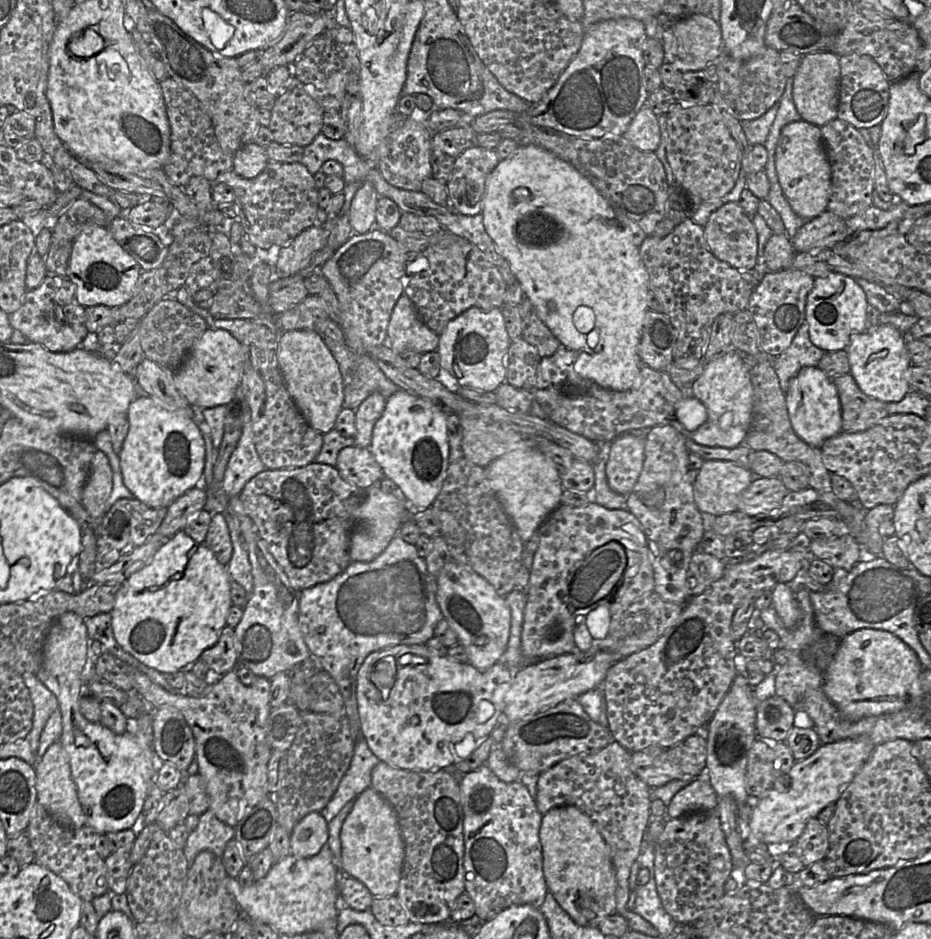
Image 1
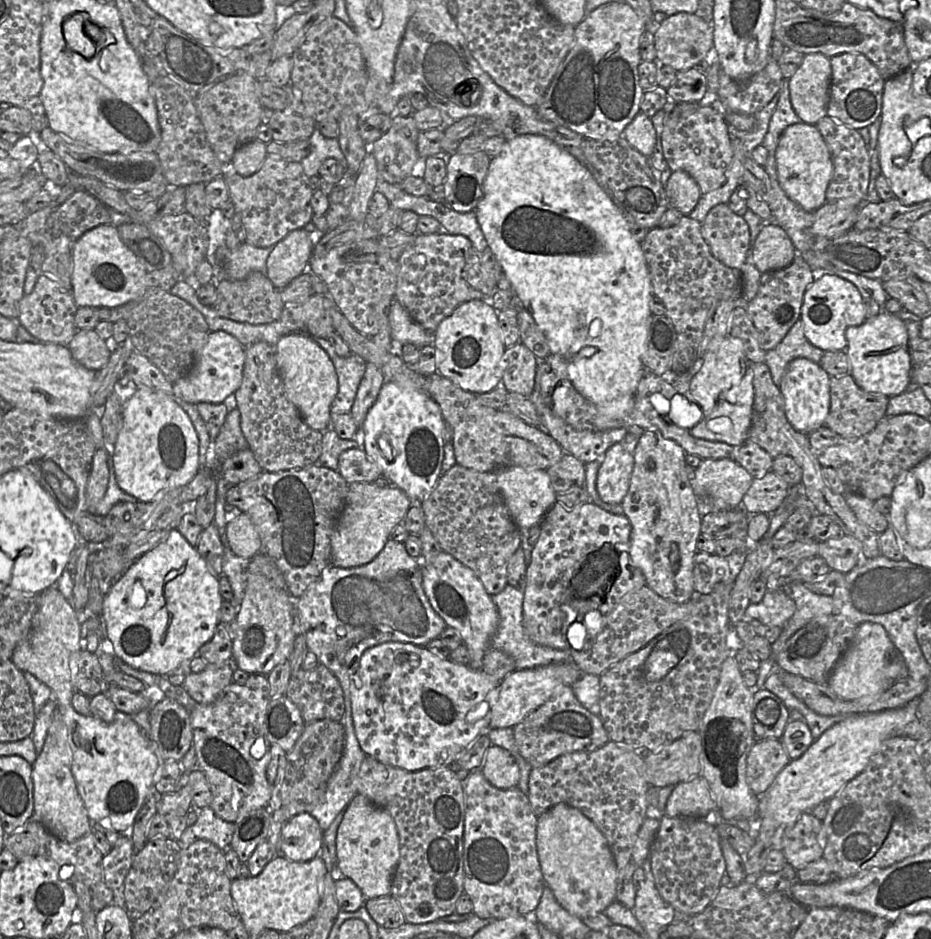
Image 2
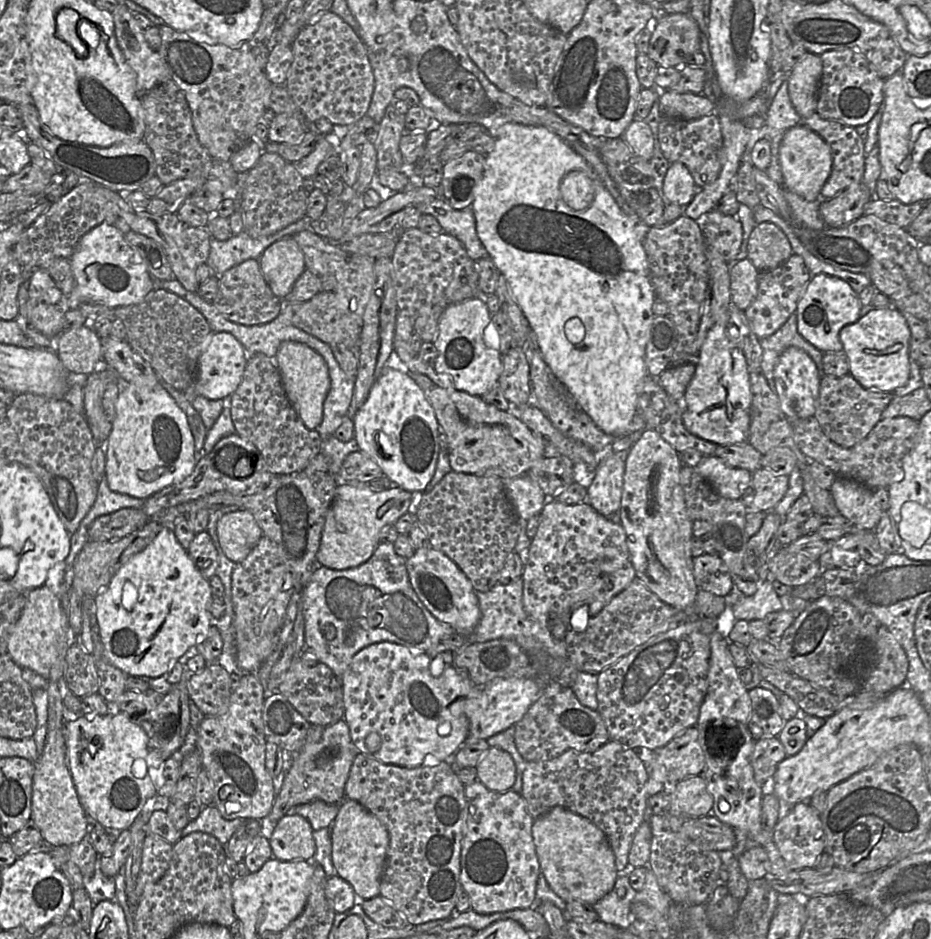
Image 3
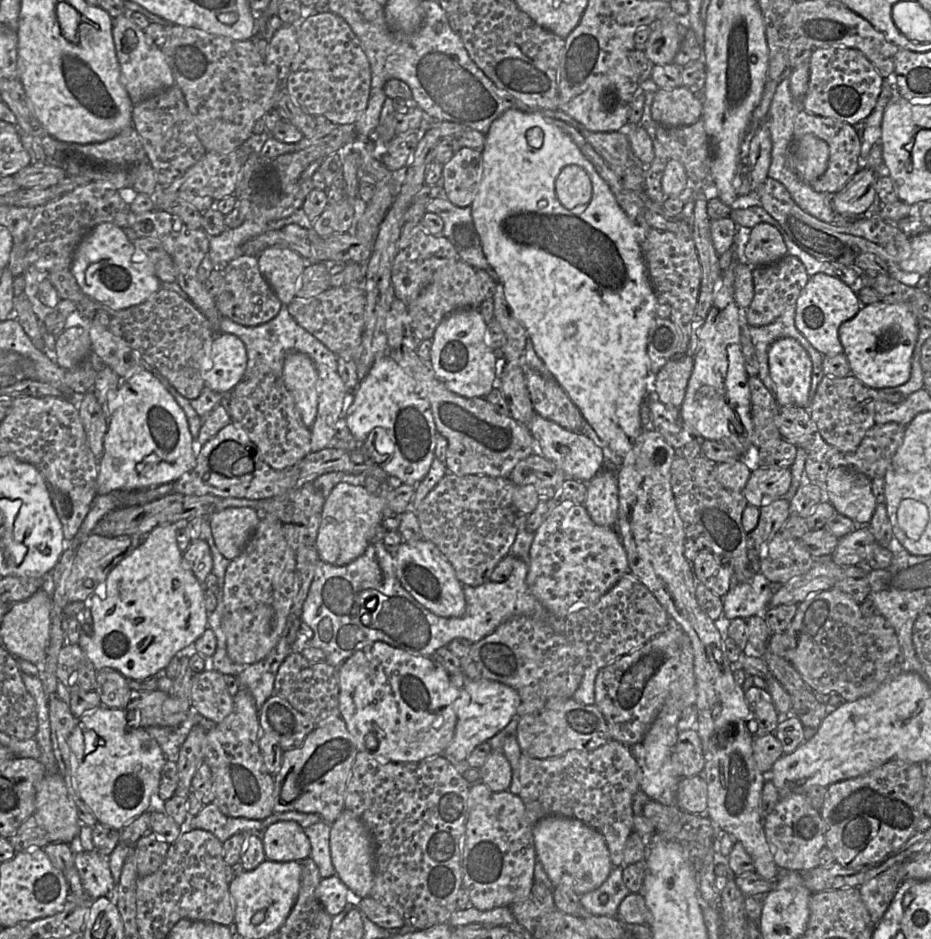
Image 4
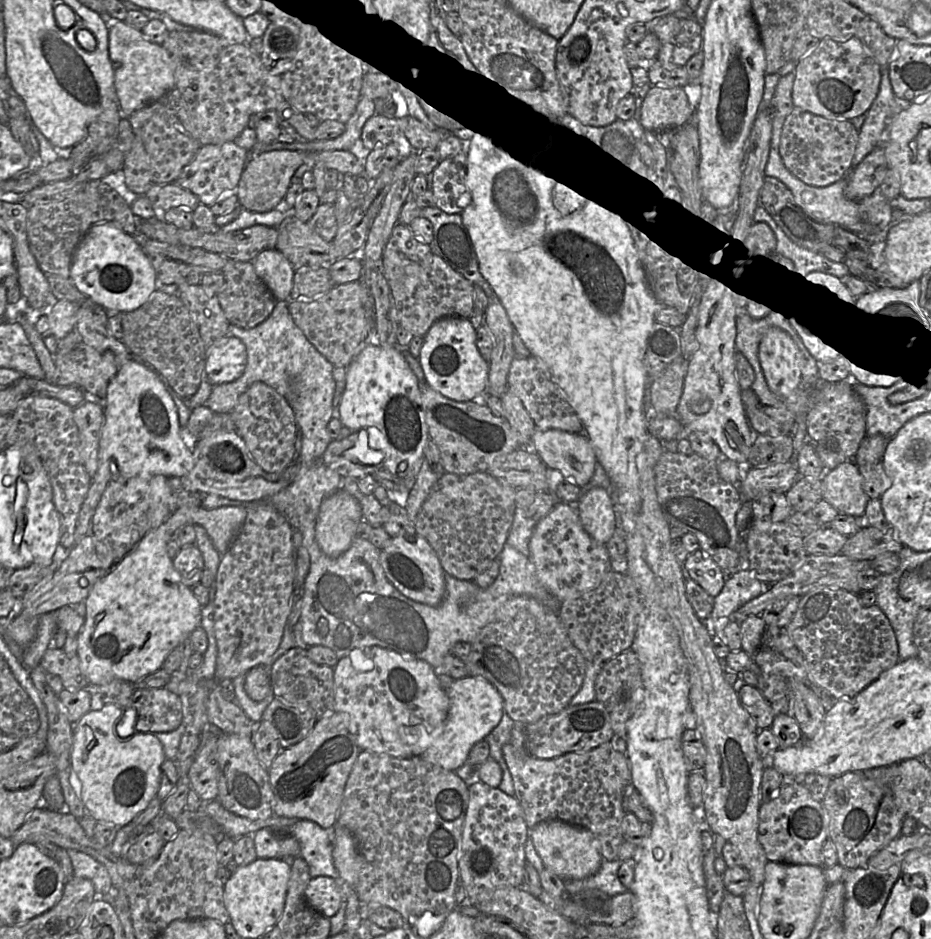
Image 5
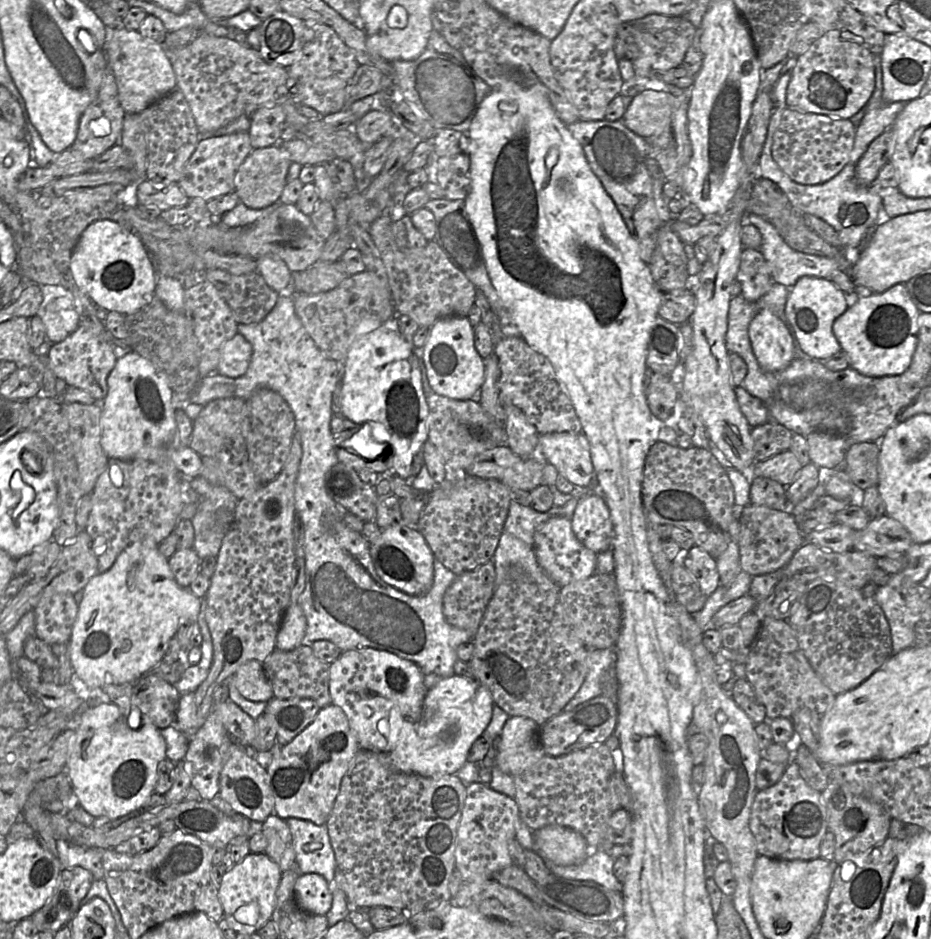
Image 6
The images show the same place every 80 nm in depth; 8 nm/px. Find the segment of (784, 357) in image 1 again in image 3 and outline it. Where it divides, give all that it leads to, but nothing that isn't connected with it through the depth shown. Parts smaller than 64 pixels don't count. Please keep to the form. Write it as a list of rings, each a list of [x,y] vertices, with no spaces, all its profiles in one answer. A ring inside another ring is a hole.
[[[796,312],[772,335],[760,339],[763,350],[761,370],[769,386],[775,390],[774,370],[781,354],[791,346],[804,350],[816,364],[823,364],[824,353],[807,341],[798,331]]]

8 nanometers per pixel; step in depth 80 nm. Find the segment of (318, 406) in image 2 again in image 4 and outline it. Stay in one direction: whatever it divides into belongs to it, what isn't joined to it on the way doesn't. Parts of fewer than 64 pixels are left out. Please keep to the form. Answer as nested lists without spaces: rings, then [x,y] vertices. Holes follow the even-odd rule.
[[[301,352],[289,354],[284,362],[283,377],[303,422],[311,428],[317,416],[319,403],[318,371],[313,361]]]

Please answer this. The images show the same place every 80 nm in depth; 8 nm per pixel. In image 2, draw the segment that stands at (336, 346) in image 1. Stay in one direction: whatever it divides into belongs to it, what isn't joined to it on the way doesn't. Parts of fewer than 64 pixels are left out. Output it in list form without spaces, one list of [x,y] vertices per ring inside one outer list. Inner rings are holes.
[[[303,334],[303,335],[306,335],[306,336],[311,337],[317,344],[319,344],[327,352],[327,354],[329,355],[330,359],[332,360],[332,362],[334,364],[334,367],[335,367],[335,370],[336,370],[336,373],[337,373],[337,376],[338,376],[338,393],[337,393],[336,397],[334,398],[334,400],[333,400],[333,402],[331,404],[331,417],[333,418],[333,416],[338,416],[338,415],[344,414],[344,413],[350,413],[351,412],[351,409],[352,409],[352,406],[353,406],[353,403],[354,403],[354,400],[355,400],[355,397],[356,397],[356,394],[357,394],[357,390],[358,390],[359,384],[360,384],[360,382],[361,382],[361,380],[362,380],[362,378],[364,376],[367,362],[362,357],[360,357],[359,355],[354,354],[354,353],[351,353],[347,357],[341,357],[341,356],[339,356],[336,353],[336,351],[335,351],[334,347],[332,346],[332,344],[326,338],[321,338],[321,337],[317,337],[317,336],[310,336],[310,335],[307,335],[307,334]]]

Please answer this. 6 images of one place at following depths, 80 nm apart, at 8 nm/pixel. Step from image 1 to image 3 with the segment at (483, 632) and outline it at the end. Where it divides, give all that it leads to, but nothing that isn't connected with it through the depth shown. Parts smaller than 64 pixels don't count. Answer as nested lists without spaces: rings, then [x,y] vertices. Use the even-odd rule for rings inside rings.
[[[419,548],[406,559],[410,584],[425,607],[440,621],[452,626],[462,636],[470,635],[480,620],[479,601],[471,581],[463,571],[443,552],[433,548]]]

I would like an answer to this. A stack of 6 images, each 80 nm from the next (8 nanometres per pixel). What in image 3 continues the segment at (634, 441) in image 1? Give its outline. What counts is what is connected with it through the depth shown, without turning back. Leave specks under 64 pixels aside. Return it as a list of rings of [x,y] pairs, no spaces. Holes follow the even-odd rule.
[[[613,452],[600,463],[587,489],[587,500],[598,513],[612,517],[621,507],[627,452]]]

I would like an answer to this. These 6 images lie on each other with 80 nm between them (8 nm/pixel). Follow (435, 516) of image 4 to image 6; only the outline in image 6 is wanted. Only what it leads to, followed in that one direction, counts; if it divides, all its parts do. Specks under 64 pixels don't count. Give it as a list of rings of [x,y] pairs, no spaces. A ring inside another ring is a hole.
[[[450,474],[430,493],[416,529],[423,535],[437,560],[448,570],[455,575],[473,571],[489,561],[493,562],[513,496],[514,491],[499,480]]]

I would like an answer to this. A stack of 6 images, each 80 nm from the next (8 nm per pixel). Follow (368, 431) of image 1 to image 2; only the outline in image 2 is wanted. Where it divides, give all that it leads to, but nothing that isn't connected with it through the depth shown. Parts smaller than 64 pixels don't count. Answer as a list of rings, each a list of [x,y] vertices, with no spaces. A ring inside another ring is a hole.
[[[368,362],[350,412],[358,426],[358,432],[360,432],[368,411],[376,402],[384,382],[381,370],[375,364]]]

